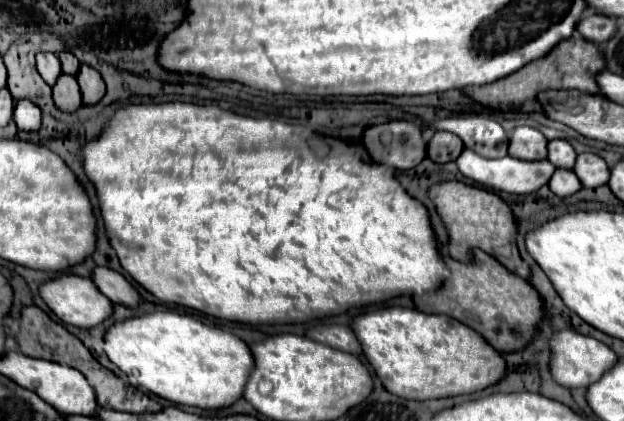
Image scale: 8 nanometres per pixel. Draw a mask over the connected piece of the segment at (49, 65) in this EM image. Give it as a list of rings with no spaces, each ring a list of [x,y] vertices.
[[[39,52],[35,56],[37,60],[37,72],[43,76],[43,80],[47,84],[53,84],[57,80],[57,76],[61,74],[61,64],[59,64],[59,58],[51,52]]]

